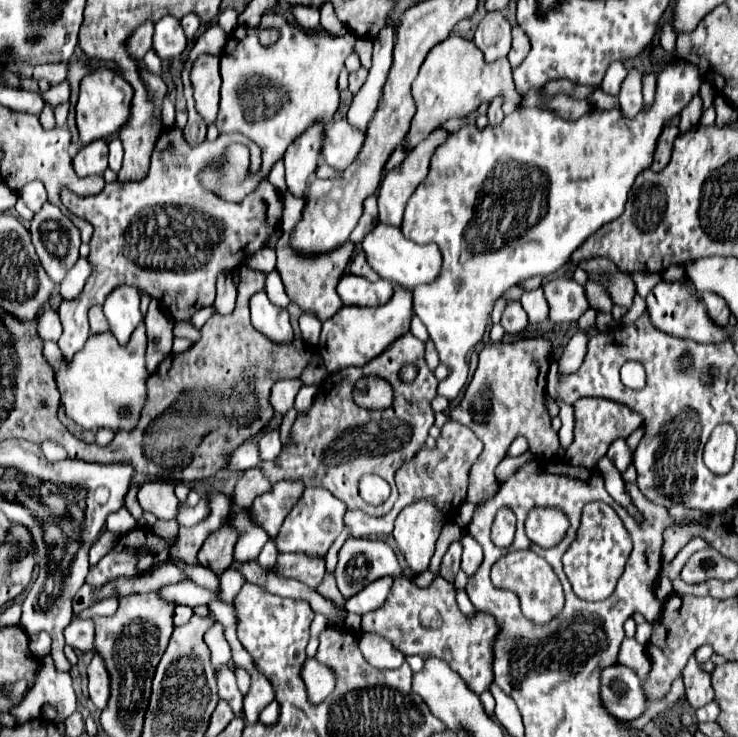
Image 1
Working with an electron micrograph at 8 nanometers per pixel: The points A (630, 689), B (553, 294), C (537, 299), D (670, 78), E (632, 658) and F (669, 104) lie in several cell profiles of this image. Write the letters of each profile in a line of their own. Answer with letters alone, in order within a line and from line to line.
A
B
C
D F
E

